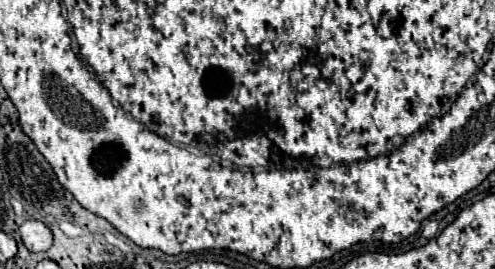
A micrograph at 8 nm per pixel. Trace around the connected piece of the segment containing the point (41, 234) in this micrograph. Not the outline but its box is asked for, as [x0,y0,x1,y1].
[18,219,52,253]

